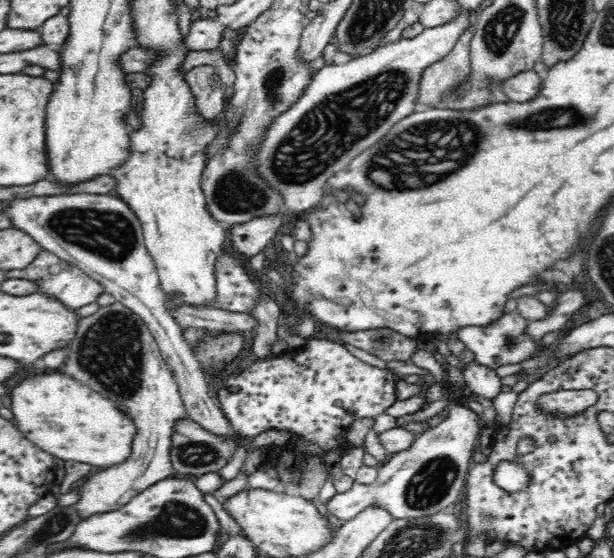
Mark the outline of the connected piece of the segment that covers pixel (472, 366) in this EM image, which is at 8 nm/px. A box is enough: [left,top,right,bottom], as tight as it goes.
[463,359,501,400]

